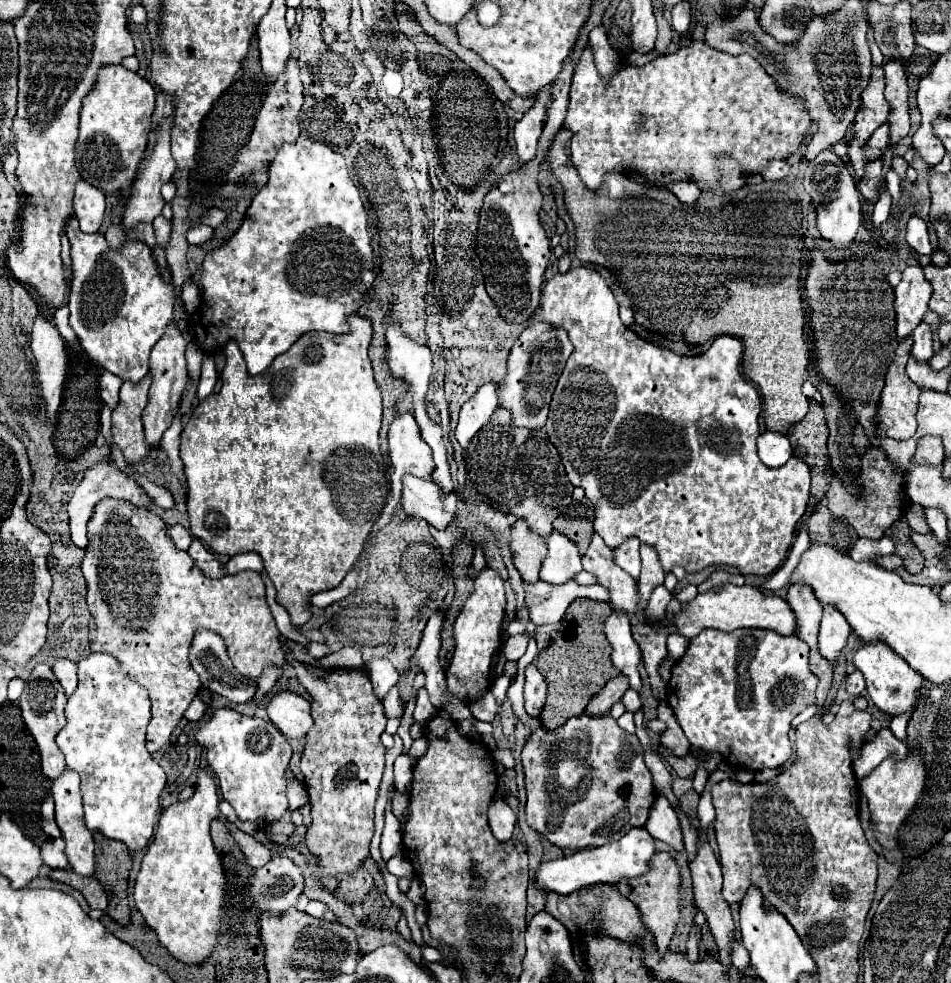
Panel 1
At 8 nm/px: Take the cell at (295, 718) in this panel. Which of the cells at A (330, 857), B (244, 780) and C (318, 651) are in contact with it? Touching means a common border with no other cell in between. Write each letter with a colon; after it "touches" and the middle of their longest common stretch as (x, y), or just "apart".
A: touches (312, 720)
B: touches (279, 730)
C: apart

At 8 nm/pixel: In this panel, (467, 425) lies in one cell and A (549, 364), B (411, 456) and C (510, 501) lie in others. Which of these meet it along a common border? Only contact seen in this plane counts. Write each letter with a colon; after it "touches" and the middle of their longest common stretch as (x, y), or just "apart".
A: touches (497, 396)
B: apart
C: touches (482, 427)

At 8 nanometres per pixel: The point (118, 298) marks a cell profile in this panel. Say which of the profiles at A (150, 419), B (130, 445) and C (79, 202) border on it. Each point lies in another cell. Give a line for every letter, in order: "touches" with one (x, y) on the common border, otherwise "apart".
A: touches (171, 305)
B: touches (136, 381)
C: touches (80, 227)

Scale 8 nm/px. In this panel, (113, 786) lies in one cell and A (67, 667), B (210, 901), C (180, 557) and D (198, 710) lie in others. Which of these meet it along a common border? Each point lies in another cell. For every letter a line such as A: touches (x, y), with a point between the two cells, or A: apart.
A: touches (77, 680)
B: touches (155, 828)
C: touches (138, 684)
D: apart

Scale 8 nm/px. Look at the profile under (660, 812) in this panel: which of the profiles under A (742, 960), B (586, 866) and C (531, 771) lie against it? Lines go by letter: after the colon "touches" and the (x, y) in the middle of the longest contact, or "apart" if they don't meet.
A: apart
B: touches (649, 833)
C: touches (650, 809)

